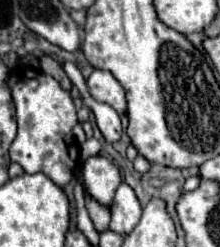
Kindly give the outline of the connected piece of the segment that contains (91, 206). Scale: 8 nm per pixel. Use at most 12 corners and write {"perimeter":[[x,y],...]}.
{"perimeter":[[83,191],[85,207],[95,229],[109,227],[109,207]]}

